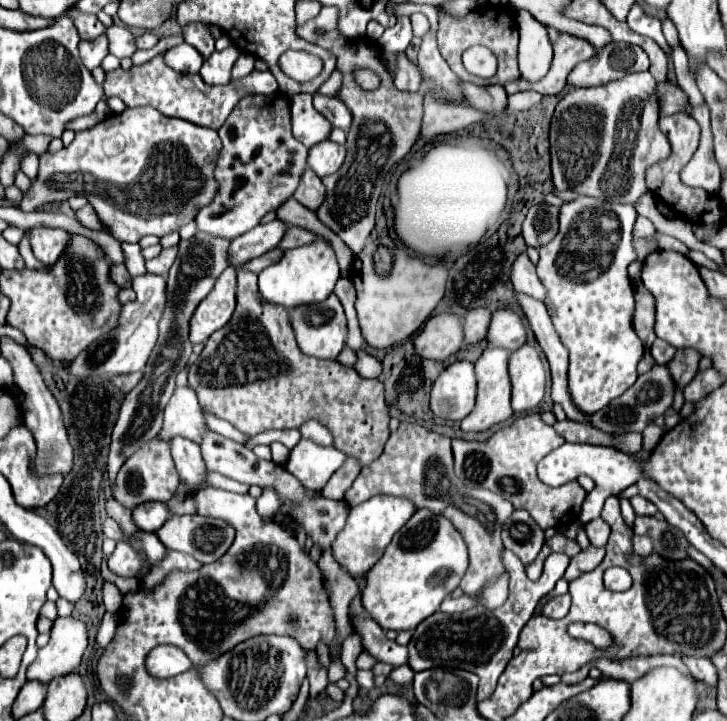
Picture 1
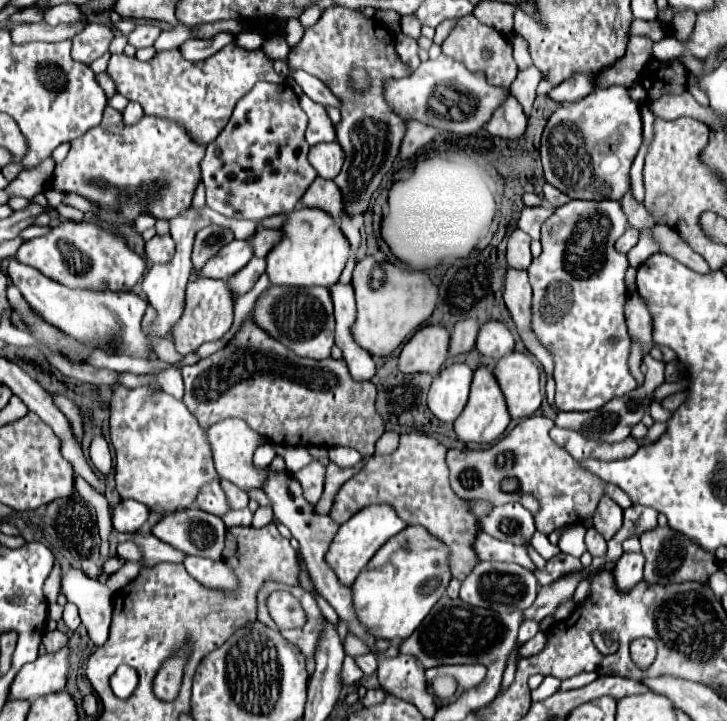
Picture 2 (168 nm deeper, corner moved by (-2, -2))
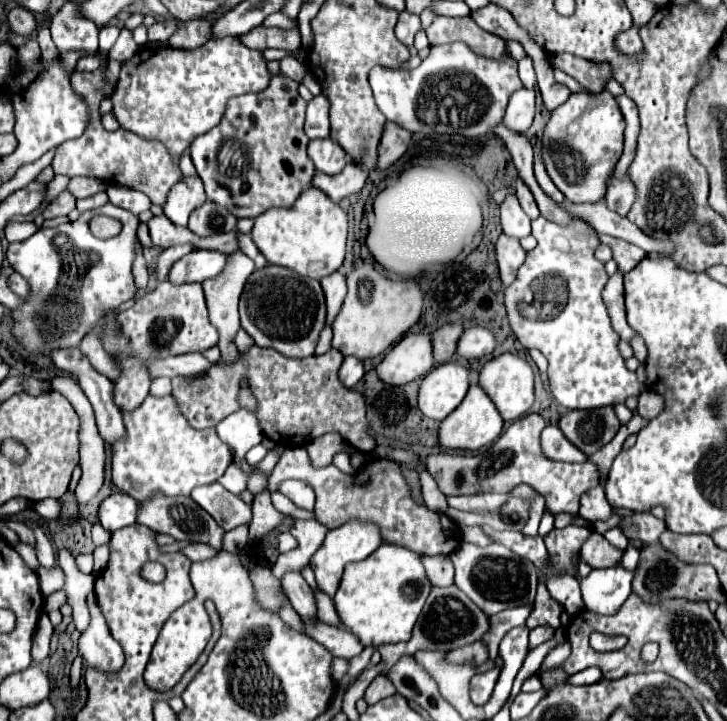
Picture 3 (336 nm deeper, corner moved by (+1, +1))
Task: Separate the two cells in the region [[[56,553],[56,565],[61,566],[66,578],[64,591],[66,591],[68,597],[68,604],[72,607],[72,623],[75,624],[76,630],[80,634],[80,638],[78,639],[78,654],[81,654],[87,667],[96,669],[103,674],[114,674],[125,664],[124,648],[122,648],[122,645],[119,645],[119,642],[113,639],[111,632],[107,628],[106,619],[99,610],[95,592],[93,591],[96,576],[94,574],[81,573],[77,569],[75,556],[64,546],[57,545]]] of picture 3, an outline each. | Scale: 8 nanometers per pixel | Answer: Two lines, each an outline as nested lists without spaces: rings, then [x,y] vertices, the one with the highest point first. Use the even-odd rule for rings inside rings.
[[[57,545],[57,564],[63,569],[66,582],[64,591],[68,597],[68,604],[72,607],[72,623],[75,624],[79,634],[89,628],[90,611],[87,606],[86,598],[89,592],[94,590],[96,576],[94,574],[83,574],[77,569],[75,556],[62,545]]]
[[[94,591],[89,592],[86,602],[91,619],[89,628],[78,639],[78,654],[81,654],[87,667],[103,674],[114,674],[125,664],[124,648],[109,632]]]

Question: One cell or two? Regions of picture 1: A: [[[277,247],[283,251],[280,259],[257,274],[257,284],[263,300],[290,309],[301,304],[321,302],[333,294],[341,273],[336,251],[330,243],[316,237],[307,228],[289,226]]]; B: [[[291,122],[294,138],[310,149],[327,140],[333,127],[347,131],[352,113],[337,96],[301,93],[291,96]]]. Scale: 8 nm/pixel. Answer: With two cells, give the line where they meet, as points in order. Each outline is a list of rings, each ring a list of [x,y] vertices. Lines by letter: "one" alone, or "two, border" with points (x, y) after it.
A: two, border (317, 239), (300, 245), (283, 251)
B: two, border (311, 95), (313, 106), (330, 122), (332, 127)

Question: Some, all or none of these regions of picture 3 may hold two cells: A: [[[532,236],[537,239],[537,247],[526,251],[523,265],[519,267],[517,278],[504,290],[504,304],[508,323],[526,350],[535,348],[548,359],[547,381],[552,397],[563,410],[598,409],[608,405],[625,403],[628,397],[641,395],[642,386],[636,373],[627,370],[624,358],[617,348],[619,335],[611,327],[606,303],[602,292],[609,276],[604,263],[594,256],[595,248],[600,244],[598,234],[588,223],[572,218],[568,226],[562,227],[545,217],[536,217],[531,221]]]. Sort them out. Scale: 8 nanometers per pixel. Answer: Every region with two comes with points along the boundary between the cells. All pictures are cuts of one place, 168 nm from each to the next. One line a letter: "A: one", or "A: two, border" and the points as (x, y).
A: one

